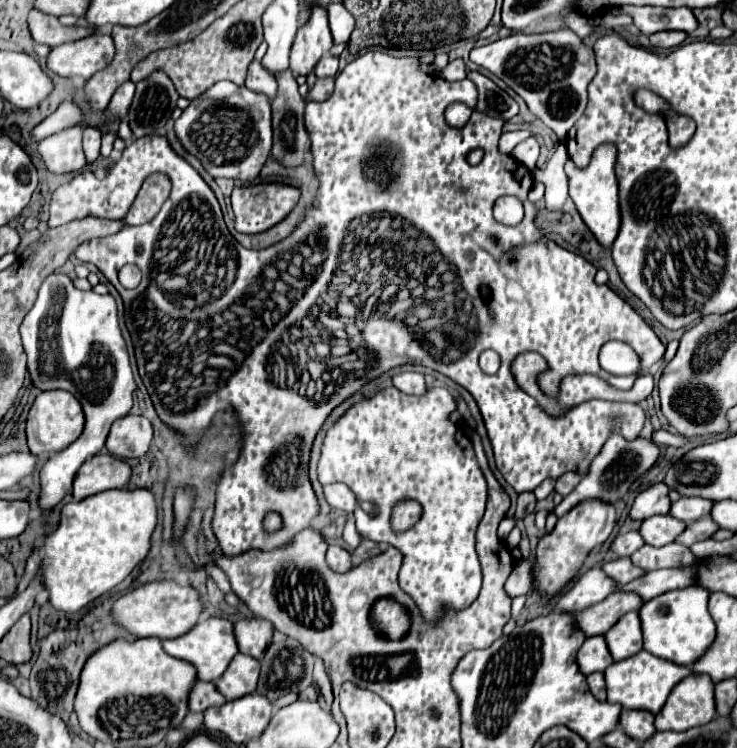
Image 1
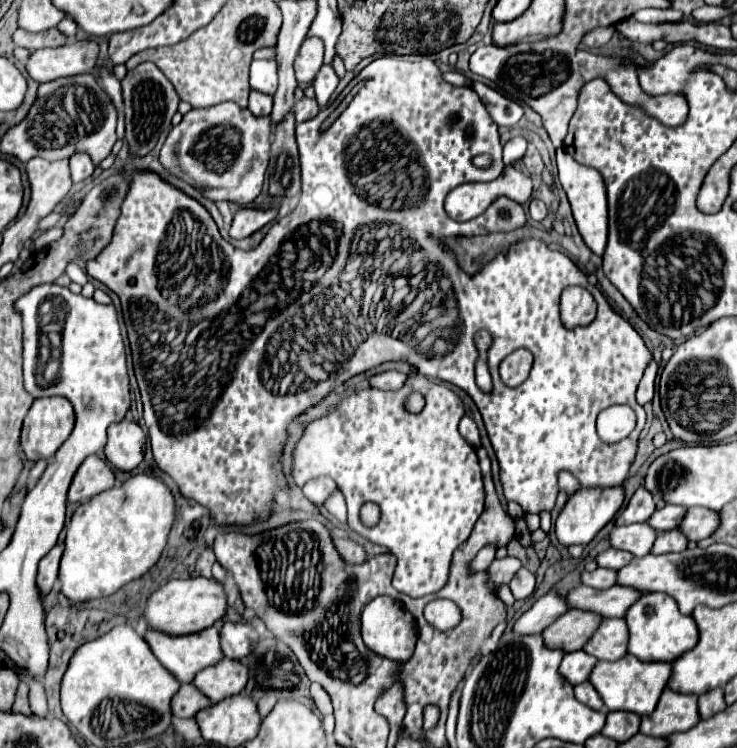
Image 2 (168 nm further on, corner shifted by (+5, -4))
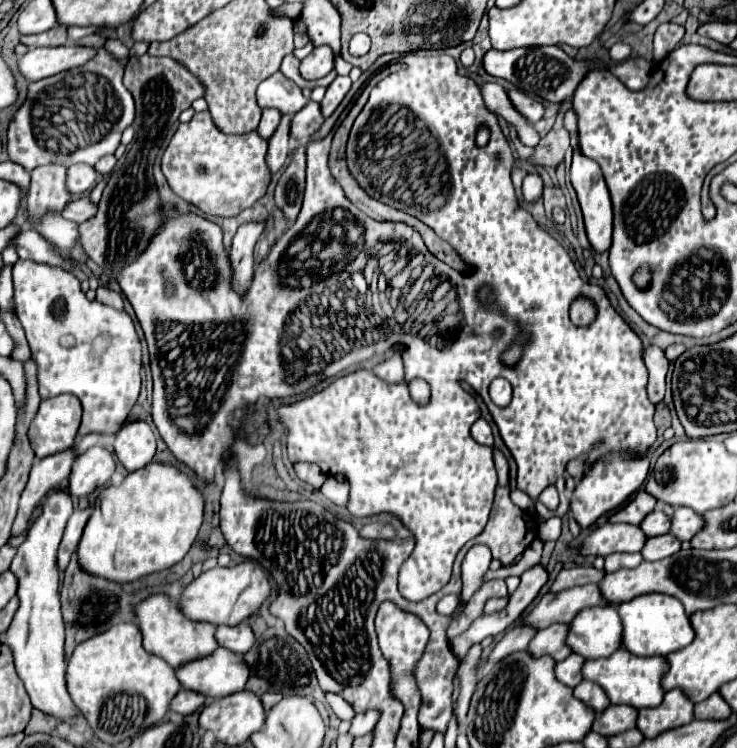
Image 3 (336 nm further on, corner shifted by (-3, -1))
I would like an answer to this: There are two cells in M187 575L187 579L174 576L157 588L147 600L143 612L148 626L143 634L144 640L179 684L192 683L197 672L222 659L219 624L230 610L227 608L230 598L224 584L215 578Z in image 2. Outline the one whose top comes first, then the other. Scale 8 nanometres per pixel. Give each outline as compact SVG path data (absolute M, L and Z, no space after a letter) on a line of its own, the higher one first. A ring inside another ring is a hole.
M187 575L187 579L177 579L178 576L174 576L151 594L143 612L148 627L172 635L188 635L222 623L223 617L230 610L230 607L227 608L230 598L226 586L215 578Z
M214 624L207 629L188 635L172 635L163 630L148 627L143 634L147 646L151 648L153 655L161 662L161 665L175 677L179 684L192 683L197 672L206 669L209 665L215 665L223 657L220 645L220 625Z

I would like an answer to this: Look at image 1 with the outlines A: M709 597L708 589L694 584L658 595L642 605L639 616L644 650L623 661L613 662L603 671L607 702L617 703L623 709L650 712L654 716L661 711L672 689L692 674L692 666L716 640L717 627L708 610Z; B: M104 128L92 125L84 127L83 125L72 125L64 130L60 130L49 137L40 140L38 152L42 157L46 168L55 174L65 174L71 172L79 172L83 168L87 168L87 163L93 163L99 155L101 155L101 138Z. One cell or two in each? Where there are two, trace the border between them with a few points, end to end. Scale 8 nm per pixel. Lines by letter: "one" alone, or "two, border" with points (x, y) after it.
A: two, border (644, 650), (651, 652), (655, 656), (670, 660), (675, 664), (691, 666)
B: two, border (85, 128), (82, 131), (81, 142), (87, 162)

